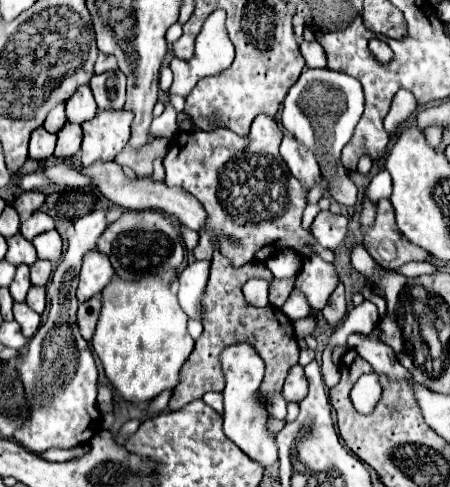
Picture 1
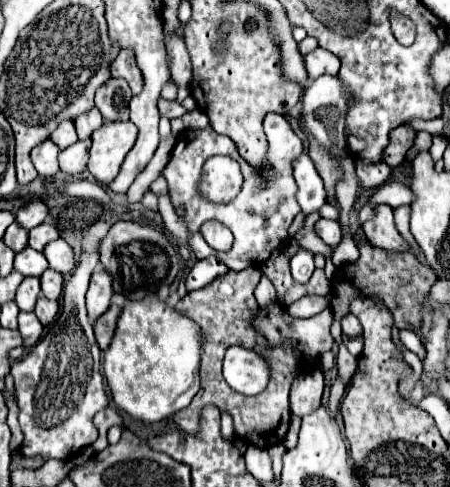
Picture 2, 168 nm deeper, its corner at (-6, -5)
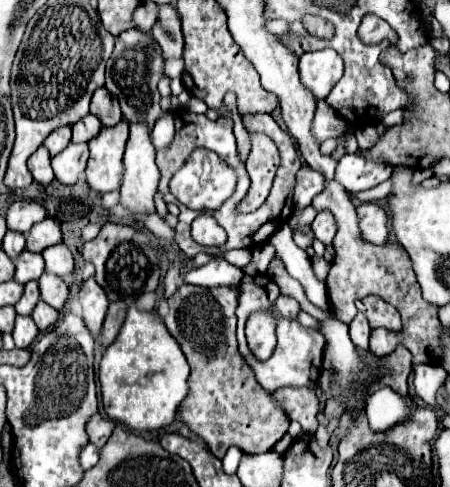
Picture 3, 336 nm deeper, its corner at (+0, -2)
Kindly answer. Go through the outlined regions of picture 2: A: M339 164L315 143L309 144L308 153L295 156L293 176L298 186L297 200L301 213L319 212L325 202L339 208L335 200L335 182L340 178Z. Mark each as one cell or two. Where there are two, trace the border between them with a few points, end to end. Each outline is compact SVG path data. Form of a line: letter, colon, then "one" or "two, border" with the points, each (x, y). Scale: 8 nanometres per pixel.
A: two, border (306, 154), (310, 157), (322, 179), (327, 201)

